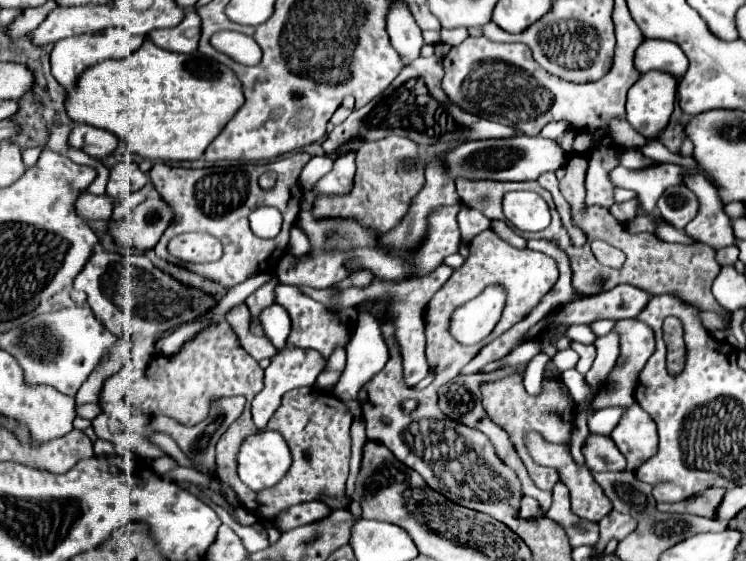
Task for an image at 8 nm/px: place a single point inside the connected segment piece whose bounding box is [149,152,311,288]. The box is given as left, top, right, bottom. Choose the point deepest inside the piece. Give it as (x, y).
(208, 200)

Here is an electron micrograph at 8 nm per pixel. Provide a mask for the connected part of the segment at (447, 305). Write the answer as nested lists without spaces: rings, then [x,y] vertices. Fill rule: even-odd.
[[[483,230],[481,234],[477,234],[471,240],[469,246],[471,246],[469,260],[461,268],[457,268],[453,272],[453,276],[447,280],[447,284],[433,296],[433,300],[429,302],[429,308],[427,308],[427,316],[425,316],[427,318],[427,332],[425,332],[427,334],[427,358],[435,372],[435,380],[429,386],[429,388],[433,388],[433,392],[437,392],[445,382],[455,378],[461,372],[461,368],[469,360],[473,360],[483,346],[489,344],[489,340],[495,340],[505,330],[509,330],[513,324],[523,320],[539,304],[539,300],[555,286],[557,276],[559,276],[557,264],[553,258],[549,258],[547,254],[541,254],[541,252],[533,252],[529,248],[525,248],[525,250],[513,248],[511,244],[501,240],[493,230]],[[487,284],[501,284],[507,288],[507,306],[503,310],[503,316],[501,316],[499,324],[495,326],[495,330],[479,344],[475,344],[475,346],[457,344],[457,340],[453,340],[449,334],[451,312],[467,300],[475,298]]]

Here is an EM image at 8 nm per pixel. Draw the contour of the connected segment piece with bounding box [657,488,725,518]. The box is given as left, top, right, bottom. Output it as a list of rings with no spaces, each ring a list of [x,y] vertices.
[[[709,488],[697,496],[677,502],[677,504],[657,504],[657,510],[661,510],[661,512],[687,512],[687,514],[697,514],[697,516],[705,516],[705,518],[715,518],[715,512],[717,512],[723,496],[725,496],[725,490]]]

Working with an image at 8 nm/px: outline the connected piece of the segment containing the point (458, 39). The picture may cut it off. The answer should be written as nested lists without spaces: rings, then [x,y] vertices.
[[[459,28],[459,30],[441,30],[441,40],[445,44],[451,44],[451,46],[461,44],[467,36],[469,36],[469,32],[465,28]]]

